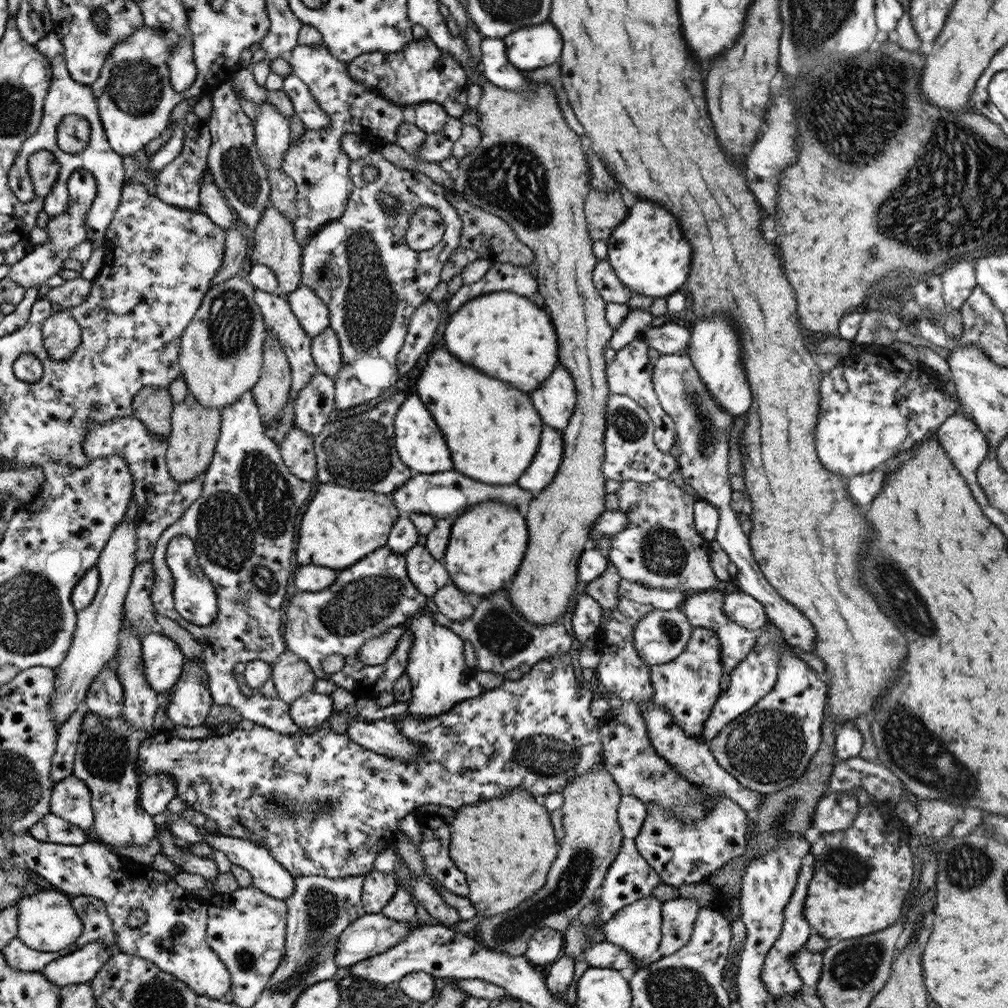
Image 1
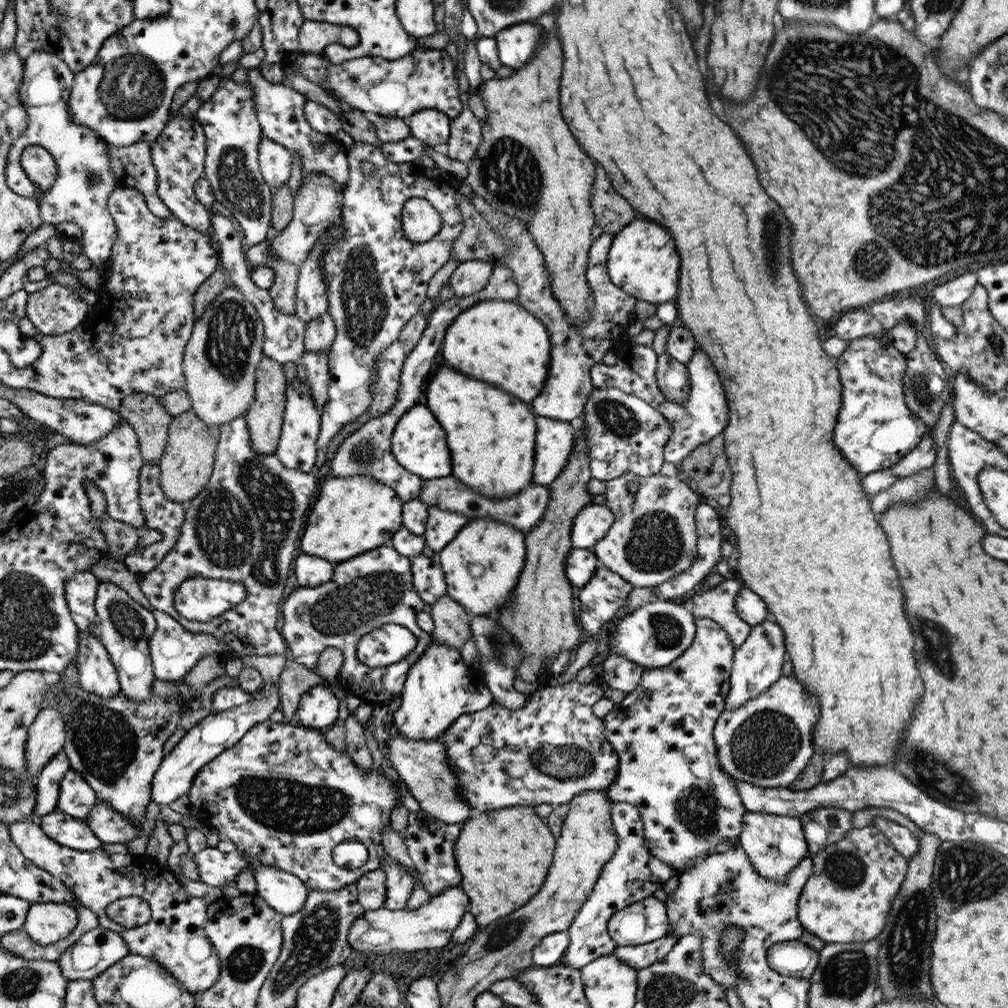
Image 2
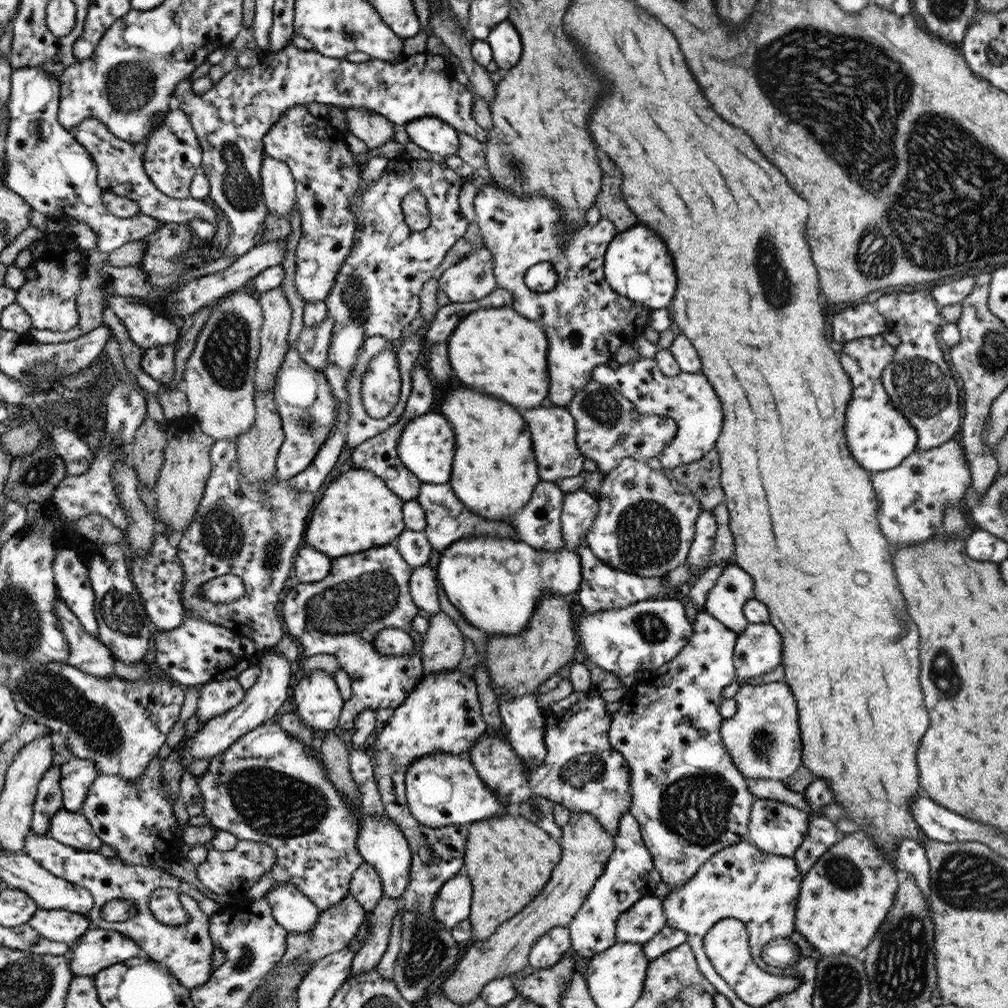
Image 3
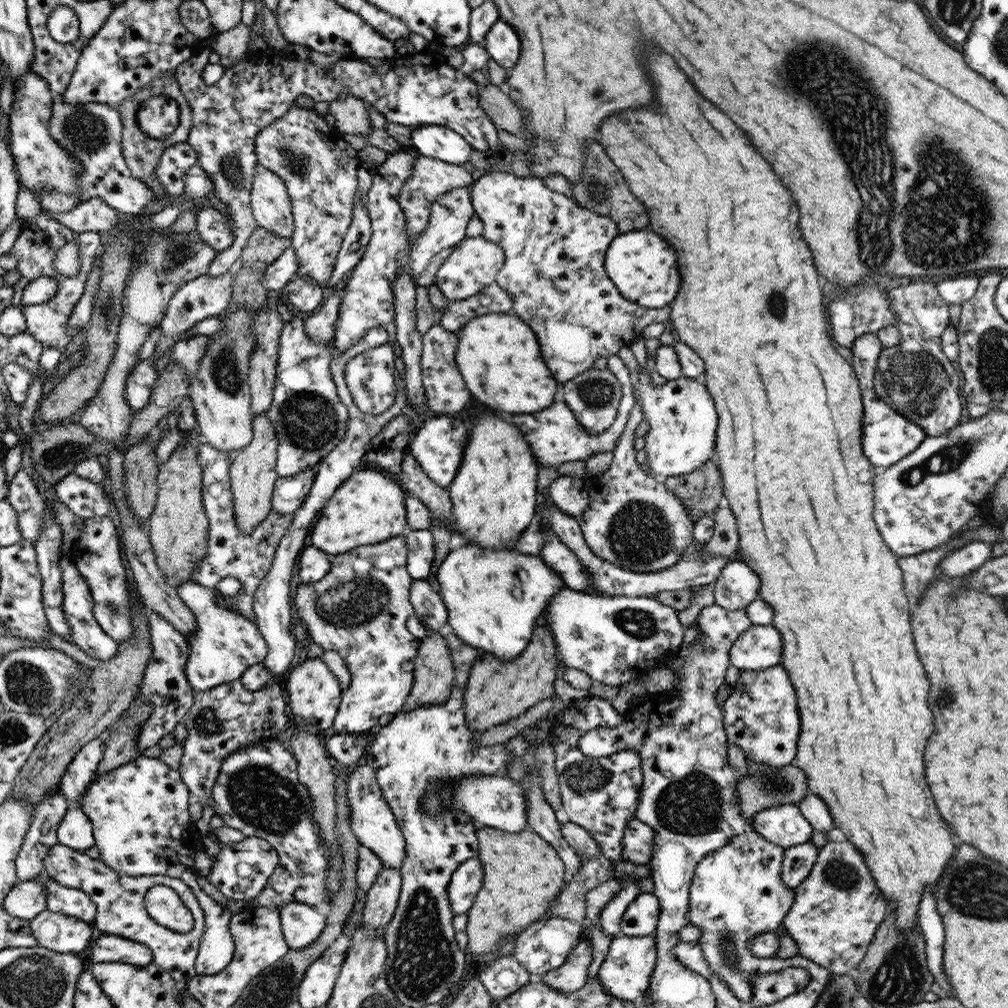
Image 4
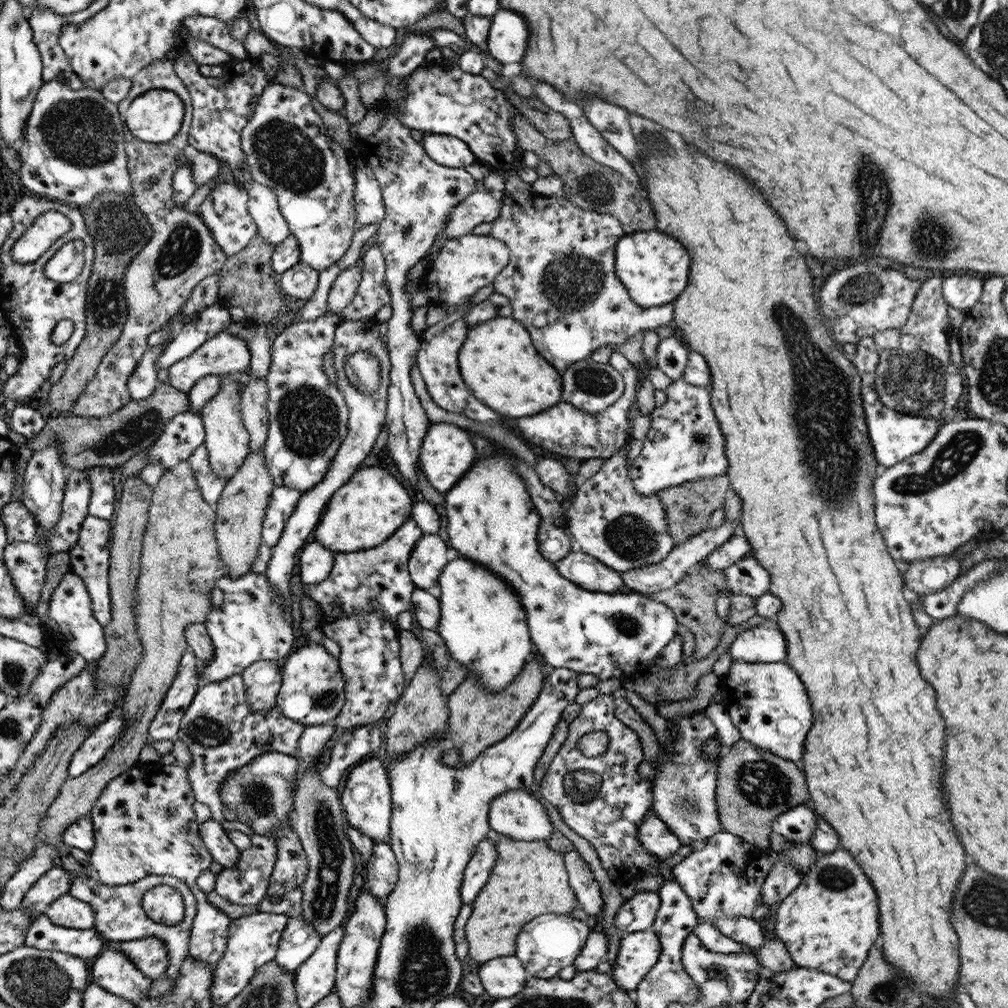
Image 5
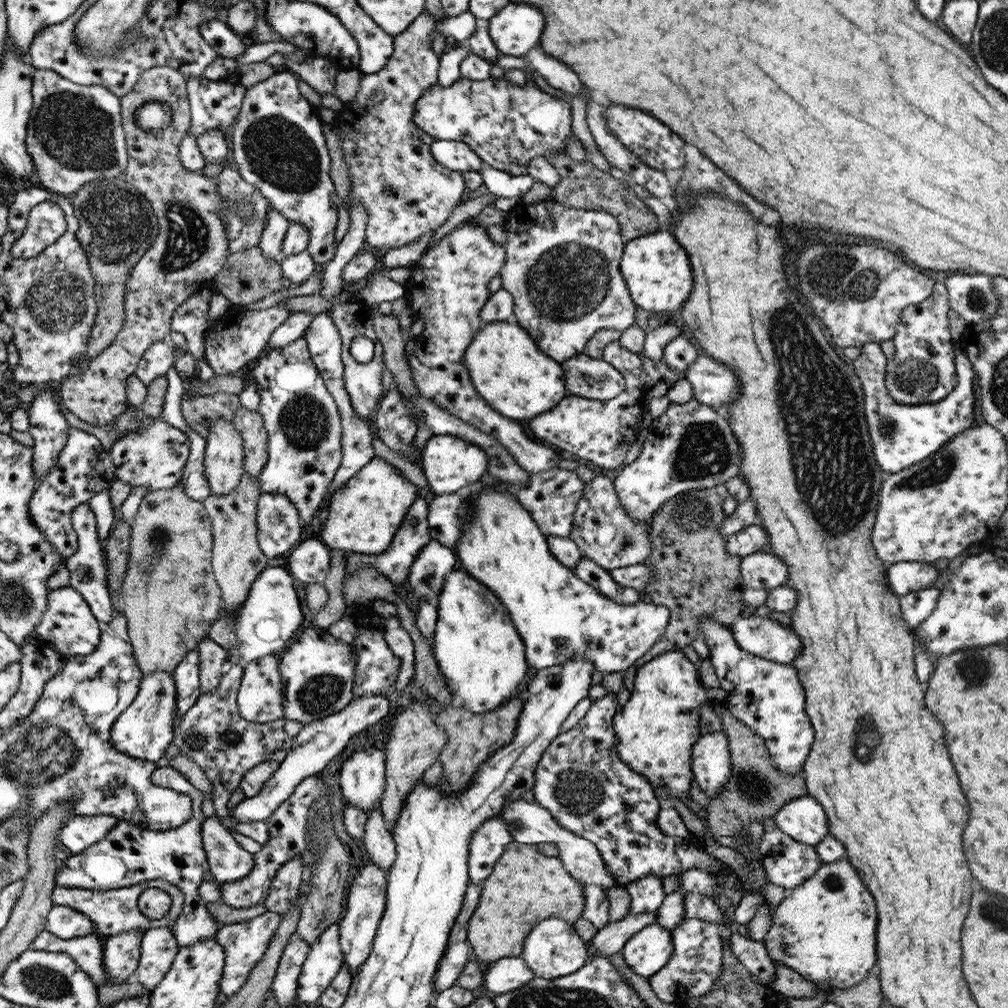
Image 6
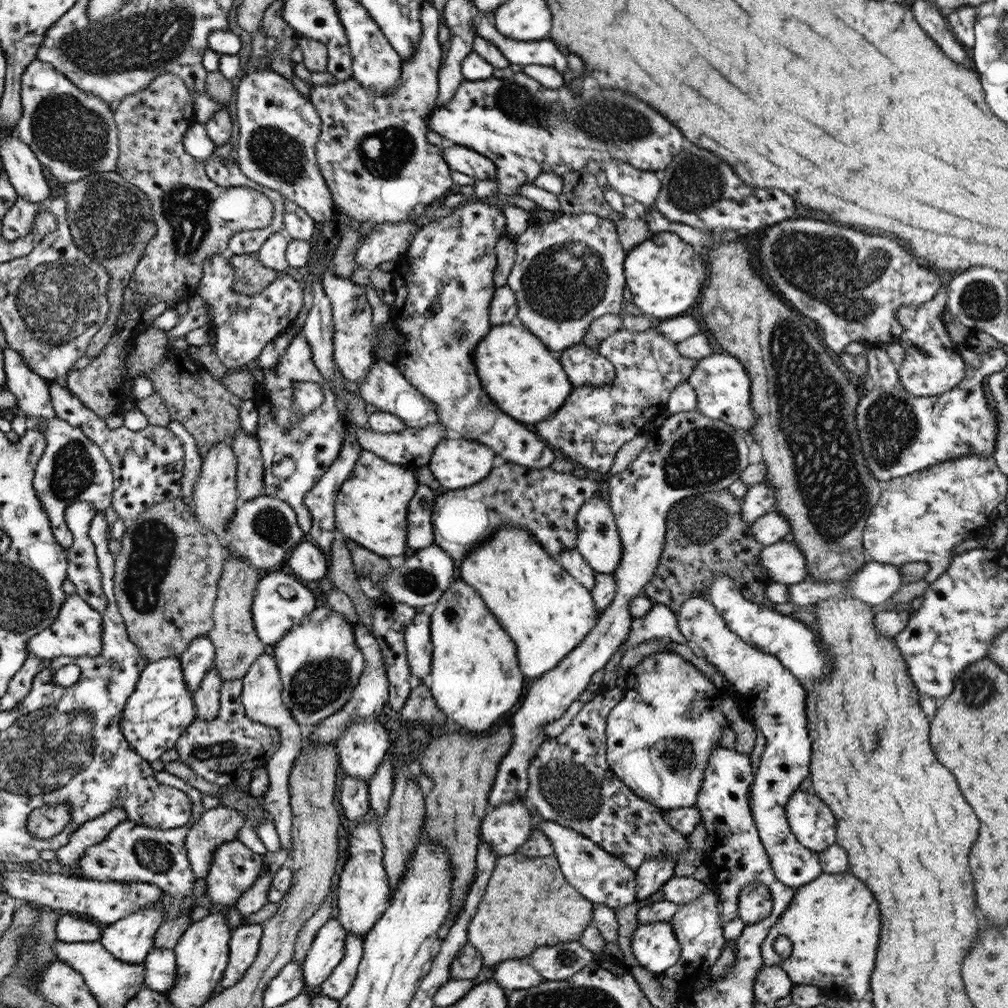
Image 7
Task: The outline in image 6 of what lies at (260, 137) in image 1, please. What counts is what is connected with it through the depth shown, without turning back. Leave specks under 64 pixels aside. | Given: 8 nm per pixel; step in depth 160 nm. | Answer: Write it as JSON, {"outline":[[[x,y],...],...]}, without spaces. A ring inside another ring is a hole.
{"outline":[[[274,207],[269,208],[258,246],[264,258],[275,261],[283,258],[282,243],[289,226],[288,219]]]}

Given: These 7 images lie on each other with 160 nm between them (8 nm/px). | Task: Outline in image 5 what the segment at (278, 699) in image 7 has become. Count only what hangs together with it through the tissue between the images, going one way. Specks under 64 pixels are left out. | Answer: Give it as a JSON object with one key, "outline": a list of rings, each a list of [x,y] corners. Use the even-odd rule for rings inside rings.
{"outline":[[[259,660],[241,673],[245,695],[255,713],[267,713],[276,705],[281,687],[281,666],[278,661]]]}

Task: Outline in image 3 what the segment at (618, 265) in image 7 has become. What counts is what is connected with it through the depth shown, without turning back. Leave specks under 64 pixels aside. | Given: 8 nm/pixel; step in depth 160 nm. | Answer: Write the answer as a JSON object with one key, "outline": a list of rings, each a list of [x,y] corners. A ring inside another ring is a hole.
{"outline":[[[478,180],[478,193],[474,199],[475,222],[480,227],[483,244],[492,254],[494,276],[497,287],[512,294],[512,307],[522,316],[539,324],[548,337],[548,372],[550,372],[550,394],[547,403],[567,407],[576,393],[592,379],[593,370],[598,365],[606,365],[615,352],[626,344],[632,344],[640,335],[646,335],[652,309],[633,303],[628,297],[620,296],[605,279],[604,256],[608,244],[618,232],[613,222],[601,218],[594,226],[585,224],[581,228],[565,226],[561,208],[549,197],[519,198],[502,191],[500,187]],[[540,262],[550,262],[557,272],[556,286],[548,292],[536,292],[526,286],[526,271]]]}

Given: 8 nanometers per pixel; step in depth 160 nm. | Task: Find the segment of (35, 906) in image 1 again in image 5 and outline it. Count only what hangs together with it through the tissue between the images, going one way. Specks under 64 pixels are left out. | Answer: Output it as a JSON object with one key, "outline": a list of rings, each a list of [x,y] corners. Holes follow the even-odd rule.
{"outline":[[[42,913],[29,926],[25,945],[43,951],[68,953],[91,963],[106,948],[106,940],[95,929],[75,929],[57,925]]]}

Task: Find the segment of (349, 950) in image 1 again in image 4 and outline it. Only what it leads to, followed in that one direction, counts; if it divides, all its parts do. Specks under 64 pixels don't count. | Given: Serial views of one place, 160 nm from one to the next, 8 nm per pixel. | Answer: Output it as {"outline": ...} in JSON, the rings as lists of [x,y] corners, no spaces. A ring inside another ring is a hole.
{"outline":[[[477,856],[457,868],[447,888],[450,908],[454,915],[467,914],[483,880],[484,869]]]}

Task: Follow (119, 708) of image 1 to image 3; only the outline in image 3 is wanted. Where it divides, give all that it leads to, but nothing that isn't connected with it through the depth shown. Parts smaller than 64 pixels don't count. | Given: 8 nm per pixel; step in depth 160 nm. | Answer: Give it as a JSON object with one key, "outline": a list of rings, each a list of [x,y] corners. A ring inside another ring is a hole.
{"outline":[[[60,596],[54,603],[54,612],[58,616],[58,628],[64,633],[68,648],[71,648],[68,664],[84,670],[84,673],[96,679],[112,679],[115,676],[115,659],[111,650],[84,630],[84,626],[80,624]]]}

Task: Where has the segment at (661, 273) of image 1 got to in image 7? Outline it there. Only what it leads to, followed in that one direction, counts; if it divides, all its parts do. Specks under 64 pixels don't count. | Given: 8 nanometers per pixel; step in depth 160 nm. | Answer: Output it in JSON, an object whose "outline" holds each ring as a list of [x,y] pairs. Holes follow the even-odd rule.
{"outline":[[[673,232],[653,233],[644,242],[637,244],[636,248],[627,252],[623,266],[625,274],[625,285],[628,286],[632,294],[634,304],[644,313],[651,314],[659,320],[671,319],[684,315],[686,310],[693,306],[702,285],[705,283],[705,256],[702,253],[696,253],[690,245]]]}

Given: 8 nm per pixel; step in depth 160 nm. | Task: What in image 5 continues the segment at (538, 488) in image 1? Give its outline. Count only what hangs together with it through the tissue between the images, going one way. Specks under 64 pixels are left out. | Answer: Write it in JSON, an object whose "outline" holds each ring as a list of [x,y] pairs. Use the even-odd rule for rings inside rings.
{"outline":[[[617,350],[610,355],[607,363],[623,376],[625,382],[622,397],[618,398],[610,408],[600,414],[589,414],[570,403],[560,401],[544,412],[514,420],[518,432],[528,440],[529,444],[545,448],[546,453],[552,452],[563,461],[576,458],[583,462],[591,458],[607,459],[615,455],[620,448],[632,440],[629,432],[629,410],[632,408],[633,401],[647,389],[645,381],[638,378],[637,366]],[[640,382],[644,382],[643,385]]]}

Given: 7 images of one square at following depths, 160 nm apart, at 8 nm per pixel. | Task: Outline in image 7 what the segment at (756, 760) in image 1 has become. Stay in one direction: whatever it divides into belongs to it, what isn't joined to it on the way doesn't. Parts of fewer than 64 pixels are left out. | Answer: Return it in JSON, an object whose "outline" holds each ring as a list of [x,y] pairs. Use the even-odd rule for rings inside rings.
{"outline":[[[688,598],[684,601],[678,610],[677,624],[680,634],[690,644],[696,643],[704,650],[705,659],[728,684],[742,706],[742,712],[766,737],[754,784],[750,786],[750,806],[774,876],[788,888],[797,889],[811,883],[823,872],[819,853],[798,842],[785,815],[788,799],[809,778],[810,772],[812,740],[808,729],[806,686],[788,672],[776,656],[764,653],[734,635],[707,598]]]}

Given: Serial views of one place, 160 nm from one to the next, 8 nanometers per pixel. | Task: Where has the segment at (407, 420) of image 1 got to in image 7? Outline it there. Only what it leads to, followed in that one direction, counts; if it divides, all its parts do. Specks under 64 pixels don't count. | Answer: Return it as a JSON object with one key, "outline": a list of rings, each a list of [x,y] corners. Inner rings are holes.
{"outline":[[[443,438],[434,448],[429,469],[448,491],[472,486],[486,478],[494,466],[495,452],[468,439]]]}

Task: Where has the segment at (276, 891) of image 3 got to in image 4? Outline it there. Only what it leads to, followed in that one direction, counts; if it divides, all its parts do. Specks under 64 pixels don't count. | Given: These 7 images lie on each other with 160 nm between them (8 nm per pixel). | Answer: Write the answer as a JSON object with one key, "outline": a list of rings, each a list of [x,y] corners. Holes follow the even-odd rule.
{"outline":[[[291,902],[279,909],[284,936],[292,951],[310,947],[325,929],[327,917],[319,914],[310,905]]]}

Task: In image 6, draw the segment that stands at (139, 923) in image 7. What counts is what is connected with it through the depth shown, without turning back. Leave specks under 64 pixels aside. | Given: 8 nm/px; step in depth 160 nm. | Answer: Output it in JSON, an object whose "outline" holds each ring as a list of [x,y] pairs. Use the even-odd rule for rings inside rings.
{"outline":[[[131,930],[103,937],[106,954],[103,956],[103,969],[114,984],[124,984],[134,980],[142,954],[144,930]]]}

